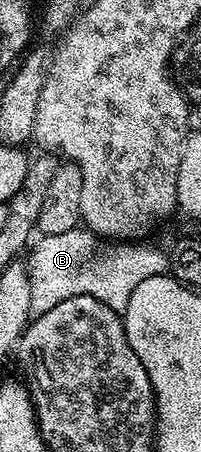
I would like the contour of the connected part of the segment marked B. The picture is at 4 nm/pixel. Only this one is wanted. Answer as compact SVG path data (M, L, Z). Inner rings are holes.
M84 227L62 231L62 235L41 236L39 240L31 246L32 254L30 249L26 257L32 317L41 317L50 311L50 307L74 295L90 295L106 303L110 311L123 314L130 303L130 295L134 295L134 287L142 283L142 279L161 276L166 265L163 252L143 249L140 245L132 246L132 243L112 243L109 249L95 253L97 238Z

